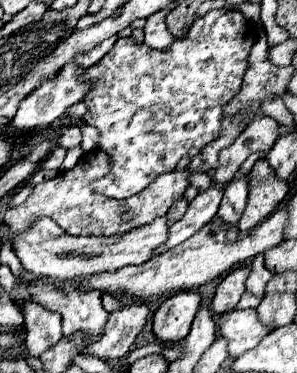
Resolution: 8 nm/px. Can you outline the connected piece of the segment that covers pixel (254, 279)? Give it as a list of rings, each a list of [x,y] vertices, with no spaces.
[[[264,254],[254,256],[254,260],[252,260],[252,272],[250,272],[248,280],[246,280],[246,290],[262,298],[264,296],[264,286],[266,286],[266,282],[270,278],[272,278],[272,274],[264,266]]]

